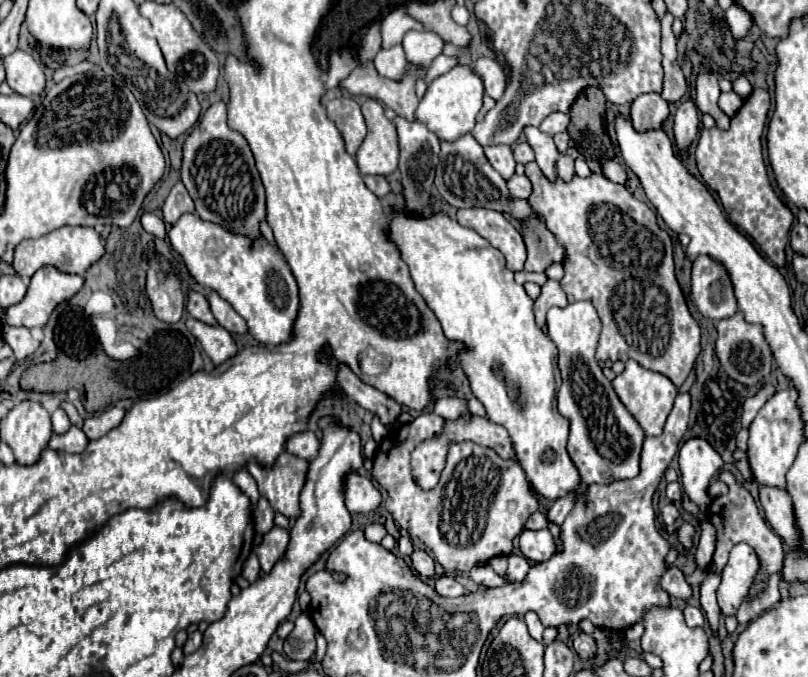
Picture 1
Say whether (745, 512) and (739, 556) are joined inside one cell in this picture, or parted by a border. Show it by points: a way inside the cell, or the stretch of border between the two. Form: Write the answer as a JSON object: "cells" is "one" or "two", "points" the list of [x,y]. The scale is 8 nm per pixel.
{"cells":"two","points":[[720,571],[726,566],[732,547],[738,543],[748,543],[756,551],[761,565],[751,592]]}

